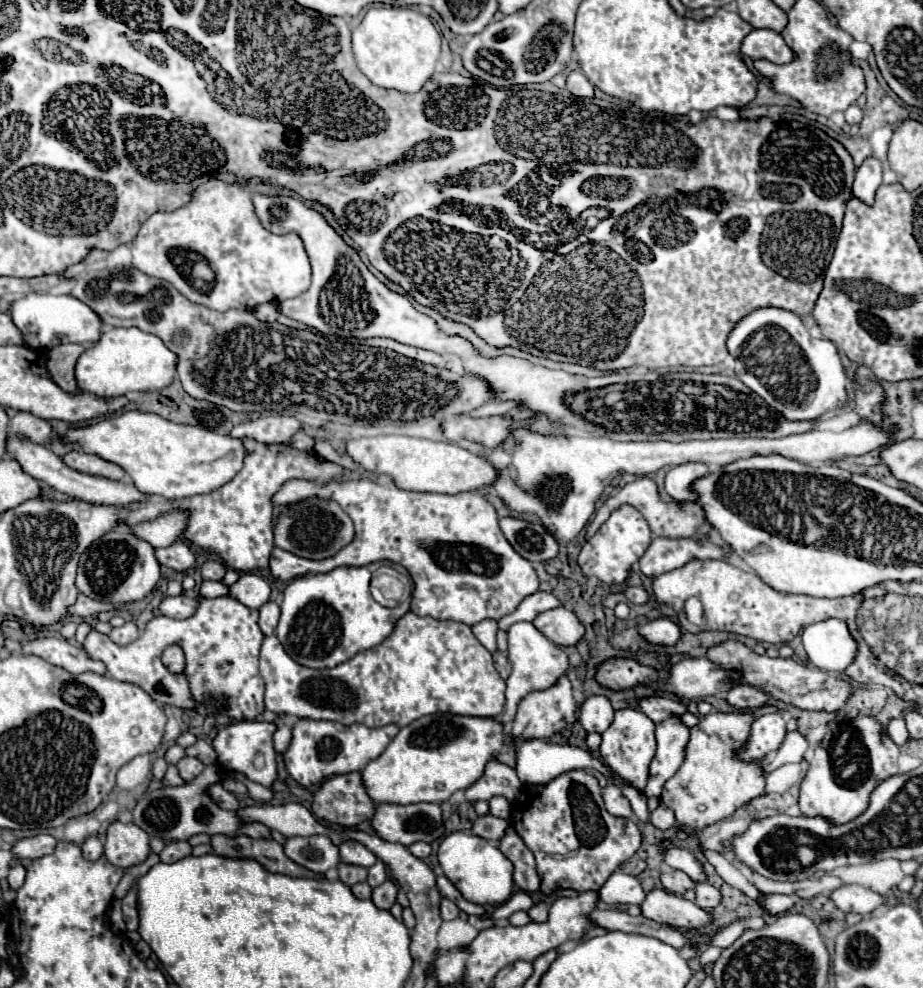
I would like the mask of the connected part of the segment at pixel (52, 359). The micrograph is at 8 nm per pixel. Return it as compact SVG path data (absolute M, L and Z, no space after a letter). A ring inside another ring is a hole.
M58 345L52 347L48 353L46 367L50 371L50 377L64 389L64 391L76 391L76 381L74 381L74 367L80 355L86 349L82 345Z

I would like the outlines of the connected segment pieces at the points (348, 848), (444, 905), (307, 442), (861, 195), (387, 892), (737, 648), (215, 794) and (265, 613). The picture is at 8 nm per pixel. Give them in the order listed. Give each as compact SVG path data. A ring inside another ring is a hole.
M348 839L348 841L344 841L344 843L340 845L340 859L342 859L344 863L360 865L360 867L366 867L366 869L368 869L368 867L372 867L372 865L376 863L378 857L376 857L366 845Z
M444 897L442 903L440 903L440 913L442 913L442 919L456 919L458 913L460 913L460 909L456 907L454 901L450 901L450 899Z
M298 431L298 433L294 433L292 435L292 439L288 441L288 445L292 447L292 449L296 449L296 451L308 451L308 453L314 453L314 437L310 437L308 433L304 433L304 431Z
M870 157L862 163L862 167L856 171L852 195L860 199L866 205L874 203L876 189L882 185L882 163L876 157Z
M386 881L382 885L378 885L374 891L372 891L372 901L376 907L380 909L390 909L394 903L396 903L396 895L398 895L398 887L394 881Z
M726 641L718 647L712 647L708 649L706 657L718 663L720 667L734 667L734 669L740 667L744 671L744 683L768 691L774 699L780 699L786 705L794 705L806 711L832 711L832 713L840 711L854 691L848 679L832 677L826 671L806 667L794 659L782 659L782 657L770 659L766 655L754 655L754 651L742 645L740 641Z
M216 783L214 787L210 787L210 795L212 795L212 799L214 799L222 809L228 809L228 811L238 811L238 809L240 809L240 801L238 801L230 791L226 791L220 783Z
M267 601L259 610L259 627L264 636L270 636L278 625L280 607L273 601Z

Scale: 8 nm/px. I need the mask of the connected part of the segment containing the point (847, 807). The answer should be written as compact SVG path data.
M858 715L850 721L830 723L830 731L816 747L814 759L800 785L800 811L806 817L822 817L832 825L844 825L862 815L872 791L884 779L898 775L898 745L872 717Z

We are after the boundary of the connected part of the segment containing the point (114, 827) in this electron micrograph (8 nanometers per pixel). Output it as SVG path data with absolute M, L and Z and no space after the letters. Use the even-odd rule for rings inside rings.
M114 821L108 827L104 855L116 867L128 869L140 865L146 861L150 851L160 853L162 849L164 849L162 839L150 839L150 847L148 847L148 835L140 827L134 827L134 823L124 825L120 821Z

